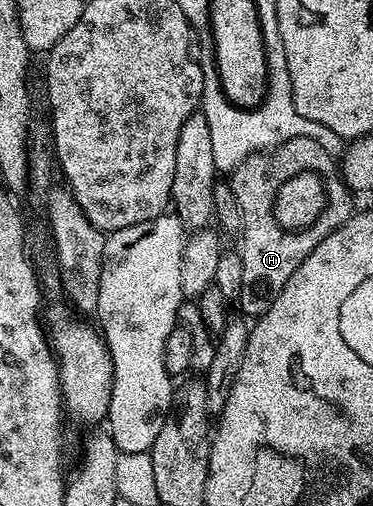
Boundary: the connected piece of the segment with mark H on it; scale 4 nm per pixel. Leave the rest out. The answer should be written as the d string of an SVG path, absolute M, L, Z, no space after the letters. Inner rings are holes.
M296 137L287 143L277 145L274 149L264 149L261 153L252 153L239 167L235 167L228 178L230 187L233 188L235 202L242 215L242 231L240 233L241 247L239 254L242 259L243 281L239 296L241 303L240 312L246 318L256 319L263 316L279 299L279 291L291 279L291 275L297 273L299 263L331 235L343 223L353 218L355 204L353 205L354 190L345 183L344 177L339 172L338 162L334 154L323 151L315 139ZM301 172L313 172L320 174L325 183L326 203L323 214L308 229L300 232L289 232L283 226L277 225L273 217L273 204L276 193L283 183L287 183L292 176Z

